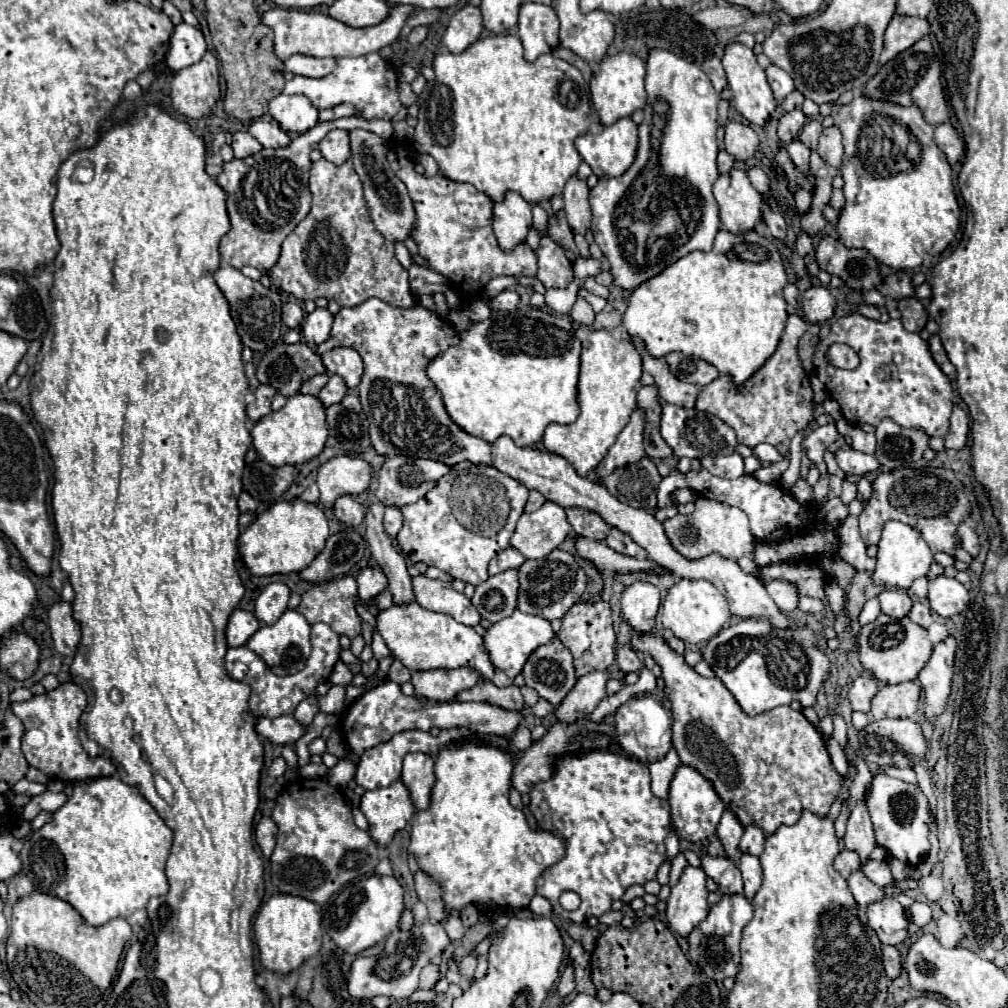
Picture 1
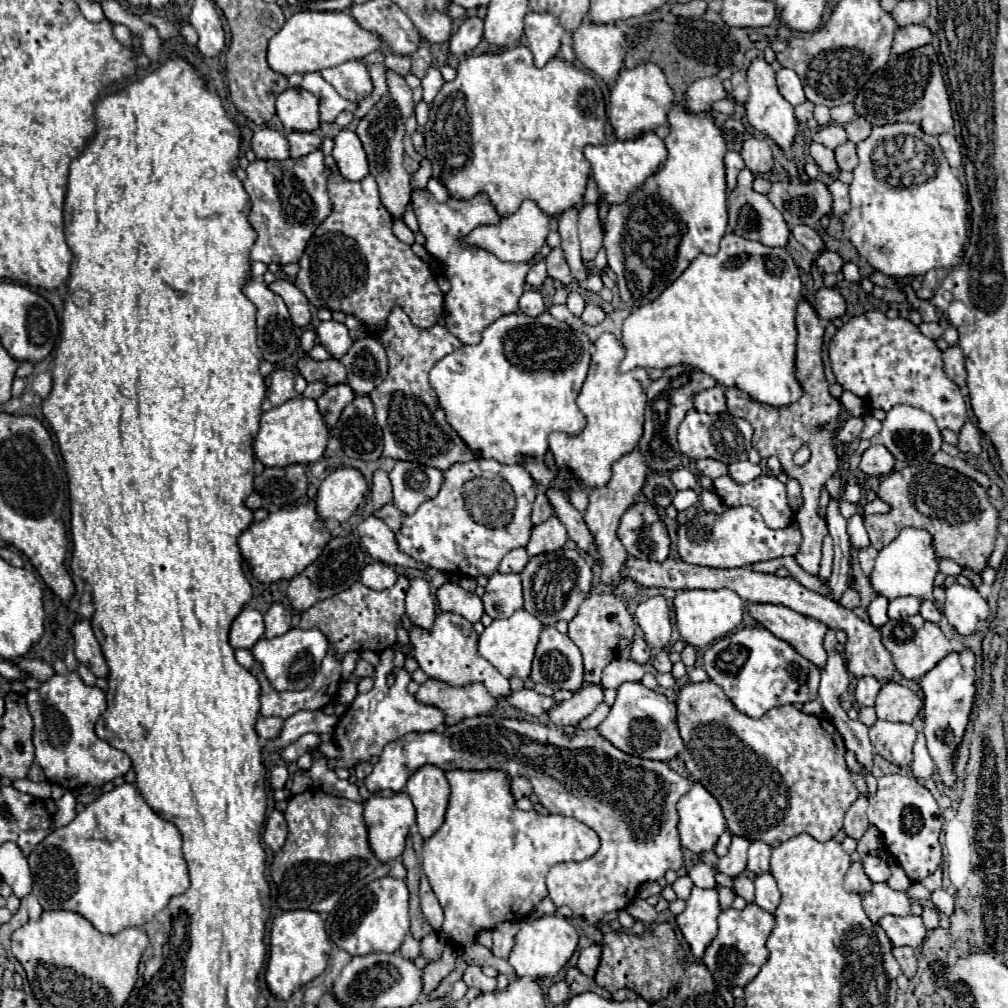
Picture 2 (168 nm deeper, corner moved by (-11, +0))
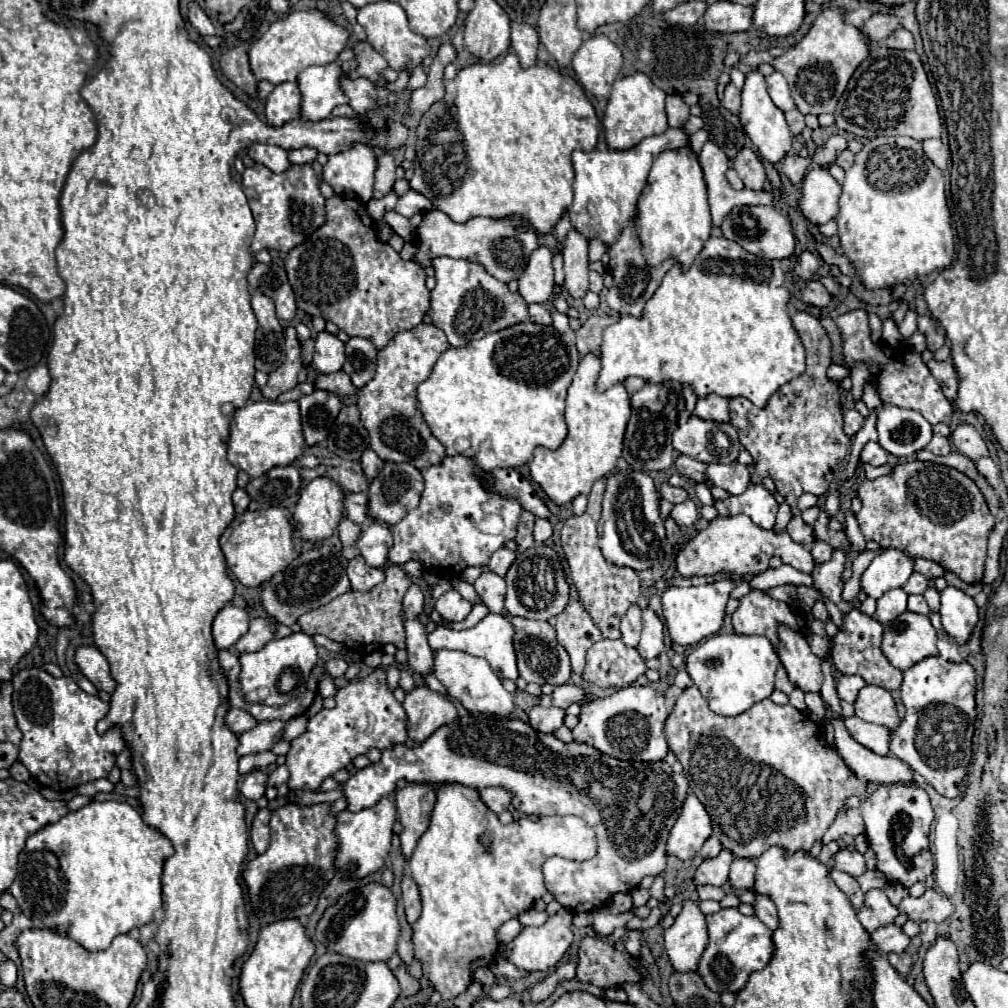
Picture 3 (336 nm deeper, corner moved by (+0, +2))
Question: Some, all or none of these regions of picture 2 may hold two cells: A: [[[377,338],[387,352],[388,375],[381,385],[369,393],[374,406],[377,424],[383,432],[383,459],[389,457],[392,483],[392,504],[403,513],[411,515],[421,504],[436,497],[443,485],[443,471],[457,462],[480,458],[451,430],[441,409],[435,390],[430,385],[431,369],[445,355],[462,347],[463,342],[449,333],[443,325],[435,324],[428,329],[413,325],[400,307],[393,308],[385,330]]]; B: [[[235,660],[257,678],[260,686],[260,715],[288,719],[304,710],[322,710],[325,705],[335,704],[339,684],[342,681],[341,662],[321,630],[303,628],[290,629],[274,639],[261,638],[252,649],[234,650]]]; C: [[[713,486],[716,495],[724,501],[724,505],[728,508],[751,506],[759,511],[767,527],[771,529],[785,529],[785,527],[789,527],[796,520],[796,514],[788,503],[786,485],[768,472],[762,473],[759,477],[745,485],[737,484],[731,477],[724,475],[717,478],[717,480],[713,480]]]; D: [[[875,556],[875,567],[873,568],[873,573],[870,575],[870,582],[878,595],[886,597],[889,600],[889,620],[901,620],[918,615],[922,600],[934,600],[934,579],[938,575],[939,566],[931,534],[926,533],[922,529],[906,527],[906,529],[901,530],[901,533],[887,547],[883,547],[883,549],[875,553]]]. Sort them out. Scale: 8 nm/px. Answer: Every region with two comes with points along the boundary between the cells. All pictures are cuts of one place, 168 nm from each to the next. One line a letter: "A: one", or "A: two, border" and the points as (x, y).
A: two, border (392, 461), (408, 460), (439, 468), (442, 471)
B: two, border (330, 647), (322, 658), (319, 669), (305, 688), (280, 692), (268, 682), (250, 649)
C: one
D: two, border (889, 600), (897, 596), (908, 595), (917, 596), (921, 600)

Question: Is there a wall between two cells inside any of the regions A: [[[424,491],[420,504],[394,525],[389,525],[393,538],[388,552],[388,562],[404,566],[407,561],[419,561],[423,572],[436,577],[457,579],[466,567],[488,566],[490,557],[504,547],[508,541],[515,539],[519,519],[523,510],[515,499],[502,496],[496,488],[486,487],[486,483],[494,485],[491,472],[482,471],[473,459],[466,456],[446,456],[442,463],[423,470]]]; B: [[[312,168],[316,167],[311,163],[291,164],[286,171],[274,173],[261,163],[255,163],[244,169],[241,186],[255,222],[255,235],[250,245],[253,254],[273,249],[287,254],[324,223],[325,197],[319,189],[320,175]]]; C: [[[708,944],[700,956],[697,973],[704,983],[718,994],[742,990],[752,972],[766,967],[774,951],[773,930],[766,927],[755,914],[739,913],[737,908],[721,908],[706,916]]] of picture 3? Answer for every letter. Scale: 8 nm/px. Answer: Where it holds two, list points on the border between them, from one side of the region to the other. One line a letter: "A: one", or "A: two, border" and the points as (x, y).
A: one
B: one
C: one

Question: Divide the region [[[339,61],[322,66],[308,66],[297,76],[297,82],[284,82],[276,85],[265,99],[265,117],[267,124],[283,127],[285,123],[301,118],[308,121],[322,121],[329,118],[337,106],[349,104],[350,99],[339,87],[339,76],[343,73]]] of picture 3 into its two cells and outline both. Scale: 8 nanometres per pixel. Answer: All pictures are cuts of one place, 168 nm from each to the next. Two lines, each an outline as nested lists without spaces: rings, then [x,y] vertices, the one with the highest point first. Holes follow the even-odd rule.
[[[339,61],[322,66],[308,66],[297,76],[302,94],[301,119],[322,121],[329,118],[337,106],[349,104],[350,99],[339,87],[339,76],[343,73]]]
[[[297,82],[276,85],[265,99],[267,124],[283,127],[285,123],[301,118],[302,94]]]

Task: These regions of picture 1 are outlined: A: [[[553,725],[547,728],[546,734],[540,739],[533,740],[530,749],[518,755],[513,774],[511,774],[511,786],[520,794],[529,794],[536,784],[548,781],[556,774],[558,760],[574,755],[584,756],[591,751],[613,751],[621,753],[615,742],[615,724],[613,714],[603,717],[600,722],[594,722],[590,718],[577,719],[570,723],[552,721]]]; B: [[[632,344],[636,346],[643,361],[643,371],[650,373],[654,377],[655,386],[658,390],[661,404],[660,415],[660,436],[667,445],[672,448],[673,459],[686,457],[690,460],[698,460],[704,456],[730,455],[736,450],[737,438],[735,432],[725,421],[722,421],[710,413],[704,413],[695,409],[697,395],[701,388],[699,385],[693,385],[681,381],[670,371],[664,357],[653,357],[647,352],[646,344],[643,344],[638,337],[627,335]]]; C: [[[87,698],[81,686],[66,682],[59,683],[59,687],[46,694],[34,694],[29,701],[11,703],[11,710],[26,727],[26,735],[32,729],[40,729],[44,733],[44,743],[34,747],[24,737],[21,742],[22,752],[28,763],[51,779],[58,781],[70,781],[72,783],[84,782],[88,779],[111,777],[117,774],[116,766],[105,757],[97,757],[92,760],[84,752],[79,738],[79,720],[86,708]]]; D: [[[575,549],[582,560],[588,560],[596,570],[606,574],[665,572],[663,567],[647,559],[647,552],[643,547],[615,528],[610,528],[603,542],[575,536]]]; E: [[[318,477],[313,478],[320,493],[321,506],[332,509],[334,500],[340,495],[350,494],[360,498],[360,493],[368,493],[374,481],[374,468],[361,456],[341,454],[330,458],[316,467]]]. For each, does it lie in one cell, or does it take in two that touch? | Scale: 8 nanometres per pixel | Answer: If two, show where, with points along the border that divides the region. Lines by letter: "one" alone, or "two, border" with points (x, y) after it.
A: one
B: two, border (662, 403), (664, 401), (682, 407), (694, 408)
C: one
D: two, border (604, 541), (617, 552), (633, 558), (646, 559)
E: one

